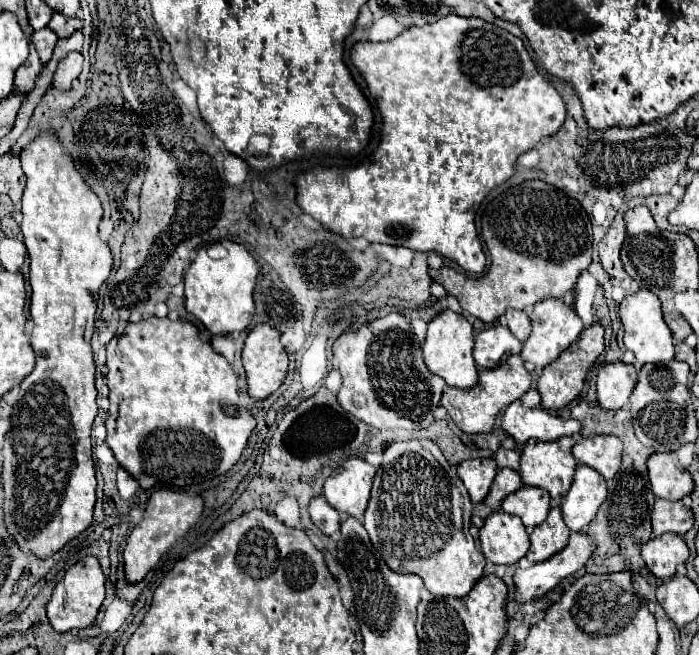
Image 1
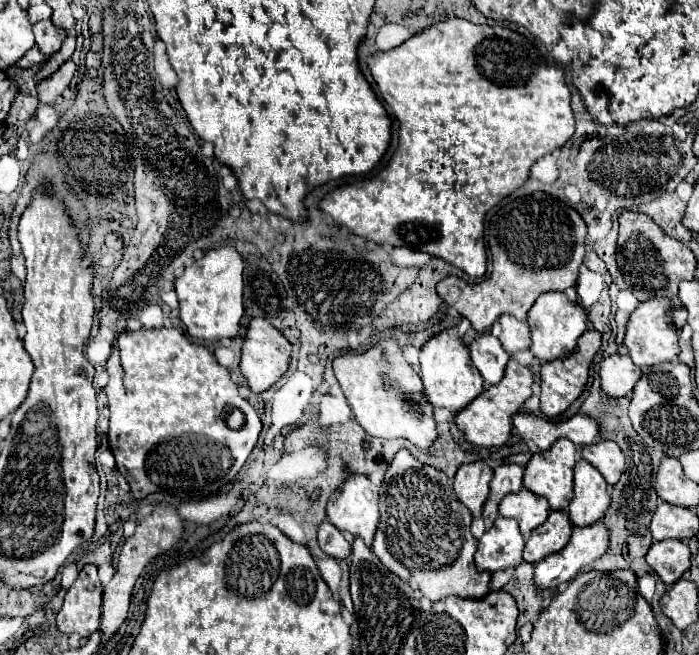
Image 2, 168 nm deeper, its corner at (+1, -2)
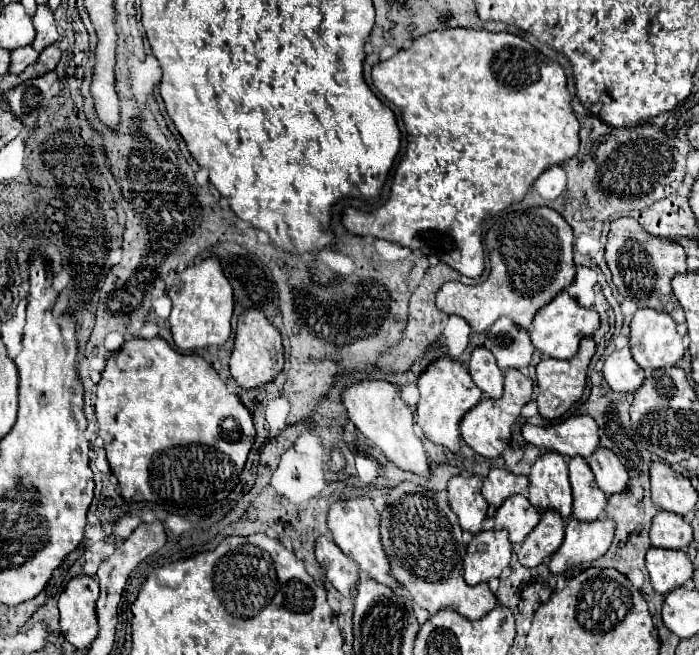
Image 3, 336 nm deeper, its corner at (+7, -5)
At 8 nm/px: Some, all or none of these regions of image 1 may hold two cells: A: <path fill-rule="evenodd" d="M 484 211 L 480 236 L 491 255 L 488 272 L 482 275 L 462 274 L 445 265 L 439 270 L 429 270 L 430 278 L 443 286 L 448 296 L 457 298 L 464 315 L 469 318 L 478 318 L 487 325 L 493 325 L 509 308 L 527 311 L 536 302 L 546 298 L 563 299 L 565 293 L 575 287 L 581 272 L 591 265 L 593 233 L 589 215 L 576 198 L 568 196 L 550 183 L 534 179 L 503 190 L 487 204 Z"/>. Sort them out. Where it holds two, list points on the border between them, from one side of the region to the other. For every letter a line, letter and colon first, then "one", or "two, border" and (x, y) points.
A: one

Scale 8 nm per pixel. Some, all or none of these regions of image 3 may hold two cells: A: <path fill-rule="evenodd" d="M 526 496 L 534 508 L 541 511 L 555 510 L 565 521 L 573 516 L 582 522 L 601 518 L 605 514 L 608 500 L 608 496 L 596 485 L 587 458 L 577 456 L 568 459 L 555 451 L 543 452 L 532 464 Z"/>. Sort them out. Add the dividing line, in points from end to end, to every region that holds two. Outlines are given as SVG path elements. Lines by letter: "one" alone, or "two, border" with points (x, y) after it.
A: two, border (568, 459), (566, 462), (568, 480), (572, 491), (573, 515)

